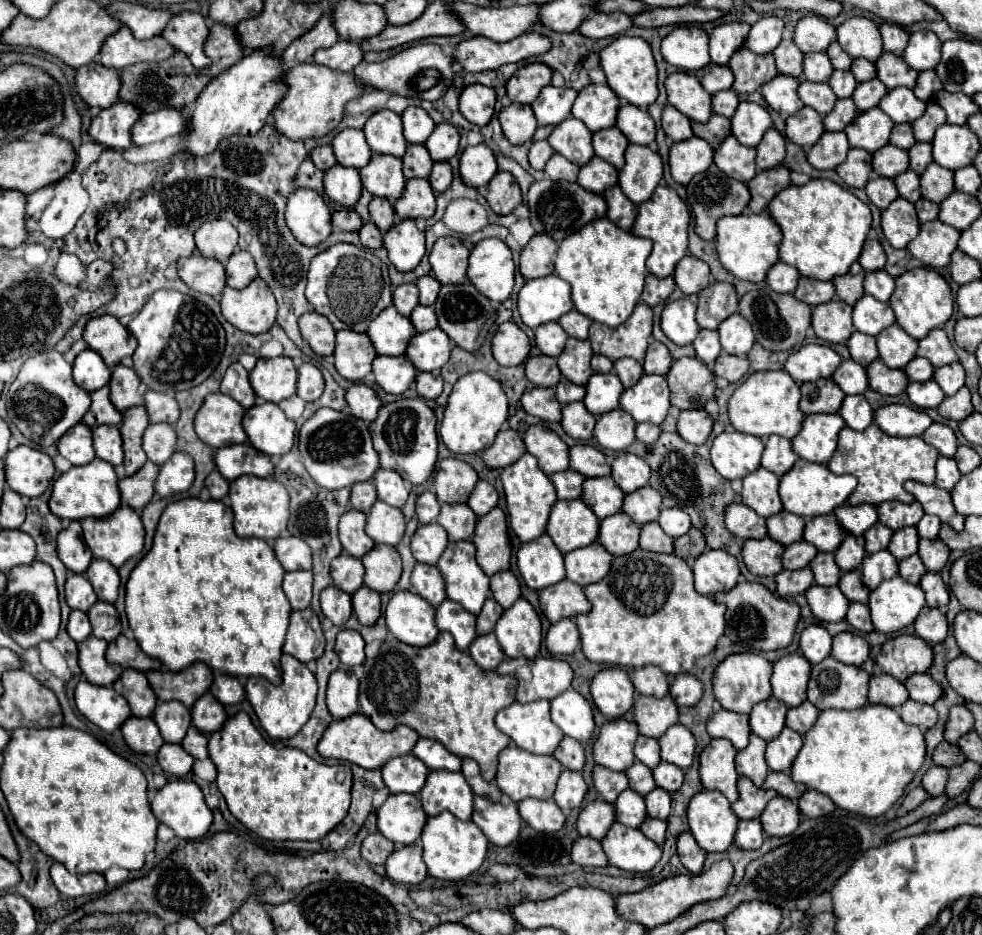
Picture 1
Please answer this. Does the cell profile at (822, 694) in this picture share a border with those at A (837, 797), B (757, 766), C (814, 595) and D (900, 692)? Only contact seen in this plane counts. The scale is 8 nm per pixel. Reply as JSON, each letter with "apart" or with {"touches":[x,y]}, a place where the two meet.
{"A":{"touches":[844,709]},"B":"apart","C":"apart","D":{"touches":[868,689]}}

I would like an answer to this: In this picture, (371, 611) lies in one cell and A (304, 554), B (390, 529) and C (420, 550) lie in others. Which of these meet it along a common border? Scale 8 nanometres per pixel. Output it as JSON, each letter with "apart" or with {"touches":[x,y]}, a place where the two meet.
{"A":"apart","B":"apart","C":"apart"}

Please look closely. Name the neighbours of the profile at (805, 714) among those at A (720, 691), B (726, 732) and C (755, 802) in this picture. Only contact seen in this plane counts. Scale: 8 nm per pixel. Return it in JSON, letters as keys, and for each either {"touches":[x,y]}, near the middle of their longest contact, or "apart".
{"A":"apart","B":"apart","C":"apart"}

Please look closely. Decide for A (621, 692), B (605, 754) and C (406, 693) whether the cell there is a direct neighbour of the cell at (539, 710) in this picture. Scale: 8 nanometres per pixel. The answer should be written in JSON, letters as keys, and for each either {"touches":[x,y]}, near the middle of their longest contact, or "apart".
{"A":"apart","B":"apart","C":{"touches":[497,726]}}

